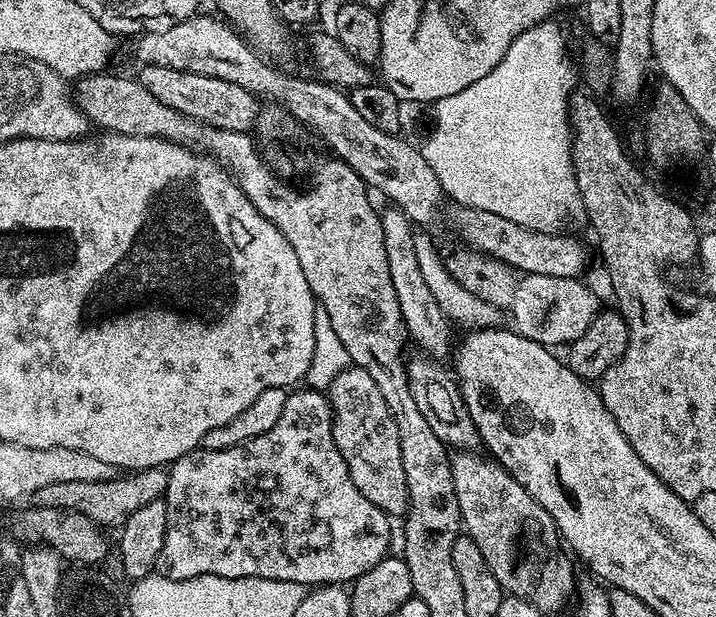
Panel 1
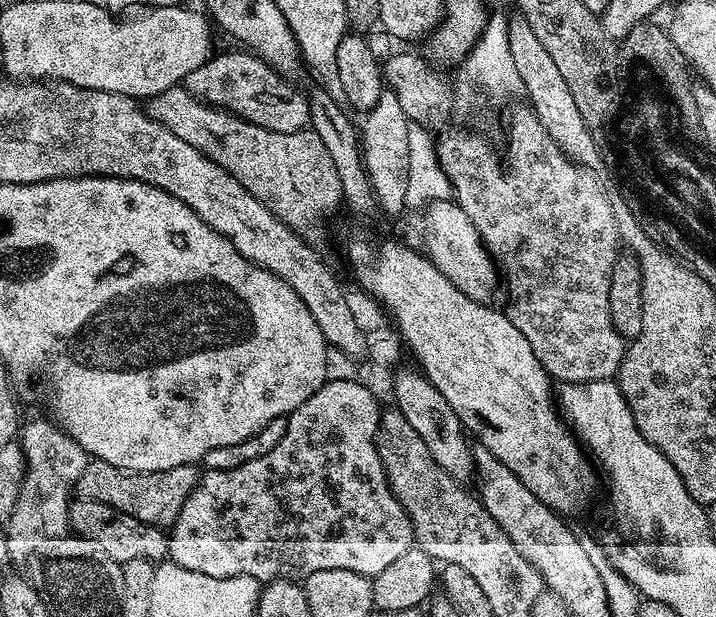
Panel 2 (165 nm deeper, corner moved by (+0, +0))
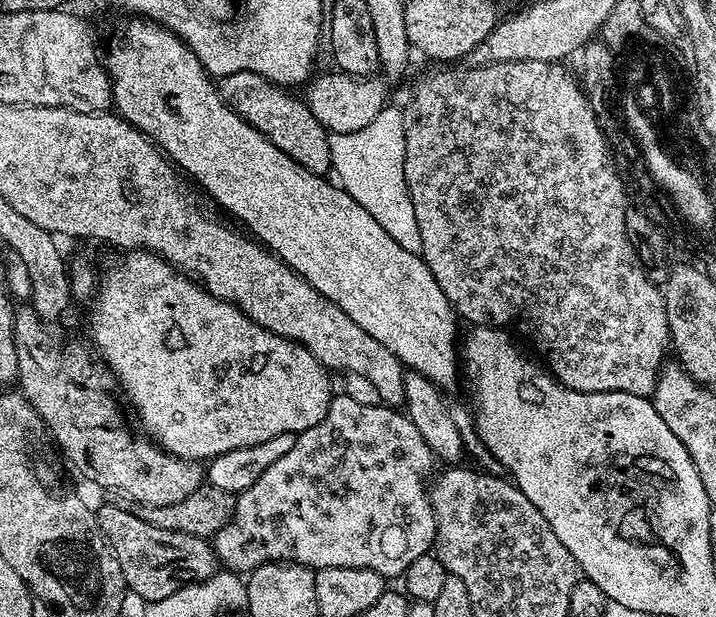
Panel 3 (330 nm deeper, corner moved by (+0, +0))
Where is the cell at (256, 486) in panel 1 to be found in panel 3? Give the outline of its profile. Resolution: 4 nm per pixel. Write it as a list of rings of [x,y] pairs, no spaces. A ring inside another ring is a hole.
[[[343,394],[333,395],[330,406],[326,410],[326,418],[318,422],[318,426],[310,426],[310,430],[299,433],[296,436],[294,447],[278,462],[273,462],[263,472],[262,478],[254,482],[244,492],[236,496],[236,509],[231,518],[218,530],[216,535],[211,537],[210,543],[213,551],[216,552],[217,561],[227,571],[237,574],[247,574],[263,564],[301,564],[313,570],[317,568],[329,568],[330,566],[350,566],[351,568],[365,568],[374,570],[379,576],[385,578],[403,577],[404,571],[418,558],[429,555],[430,549],[436,542],[436,523],[434,522],[434,510],[432,509],[432,497],[429,489],[424,488],[424,475],[434,465],[434,457],[430,446],[418,434],[418,426],[410,422],[410,418],[403,411],[392,406],[385,406],[383,403],[374,406],[362,406],[362,402],[354,402],[354,398]]]

